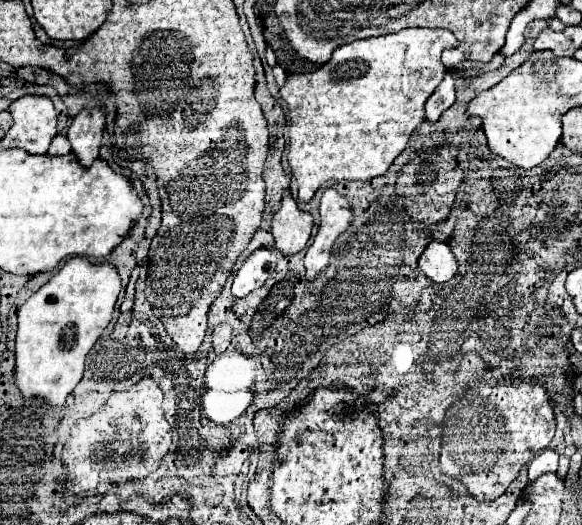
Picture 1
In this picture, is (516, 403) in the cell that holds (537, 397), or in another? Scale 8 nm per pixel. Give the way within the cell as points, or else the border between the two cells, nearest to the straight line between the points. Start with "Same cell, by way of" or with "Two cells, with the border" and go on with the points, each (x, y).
Same cell, by way of (527, 400)

